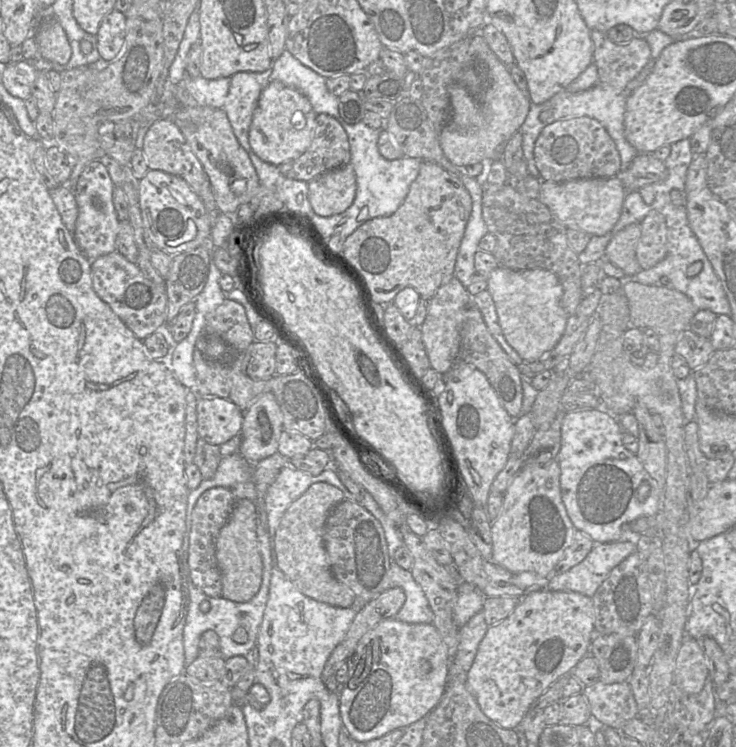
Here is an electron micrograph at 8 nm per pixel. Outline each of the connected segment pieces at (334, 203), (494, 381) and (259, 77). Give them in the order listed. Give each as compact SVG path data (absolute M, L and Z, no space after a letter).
M349 162L309 181L308 198L317 215L330 217L344 212L352 205L356 189L356 175Z
M470 304L465 312L464 322L460 331L460 344L454 365L472 364L479 369L488 379L495 390L501 405L512 418L521 414L523 392L521 386L521 372L513 363L499 343L489 332L480 310Z
M272 66L264 72L238 72L230 77L230 87L223 110L226 112L233 132L245 149L252 149L249 144L249 128L253 113L262 90L269 84Z

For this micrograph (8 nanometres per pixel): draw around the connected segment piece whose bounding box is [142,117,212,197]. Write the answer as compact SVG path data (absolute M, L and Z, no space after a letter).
M170 117L158 119L150 126L144 137L142 150L149 169L161 170L183 178L199 197L202 194L202 186L212 188L201 162L192 151L179 127Z

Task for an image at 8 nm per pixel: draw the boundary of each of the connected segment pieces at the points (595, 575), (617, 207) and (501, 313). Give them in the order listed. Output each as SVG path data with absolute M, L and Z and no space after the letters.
M593 541L586 557L565 572L555 574L545 588L549 591L574 591L592 597L610 571L636 552L630 541L600 543Z
M618 176L593 177L565 182L542 181L542 200L554 216L566 227L590 236L603 236L618 222L627 191Z
M497 267L487 279L487 290L495 303L503 335L526 363L540 360L561 339L569 315L562 305L563 287L547 269L511 270Z

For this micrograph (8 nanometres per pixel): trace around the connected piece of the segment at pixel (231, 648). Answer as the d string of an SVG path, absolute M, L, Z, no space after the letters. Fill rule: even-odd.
M256 518L256 532L259 541L259 548L262 556L263 572L262 582L258 593L246 603L234 603L224 597L209 597L196 587L193 582L189 582L189 605L186 616L186 622L183 631L183 645L185 654L185 665L190 665L199 654L199 642L201 635L207 630L213 630L219 636L220 651L225 660L234 656L249 657L253 648L257 645L258 633L263 619L264 610L269 595L272 561L270 553L270 538L266 529L264 529L261 519ZM203 601L209 601L211 609L207 613L200 610L200 604ZM238 627L243 627L248 633L248 641L245 644L238 644L233 641L232 635Z

